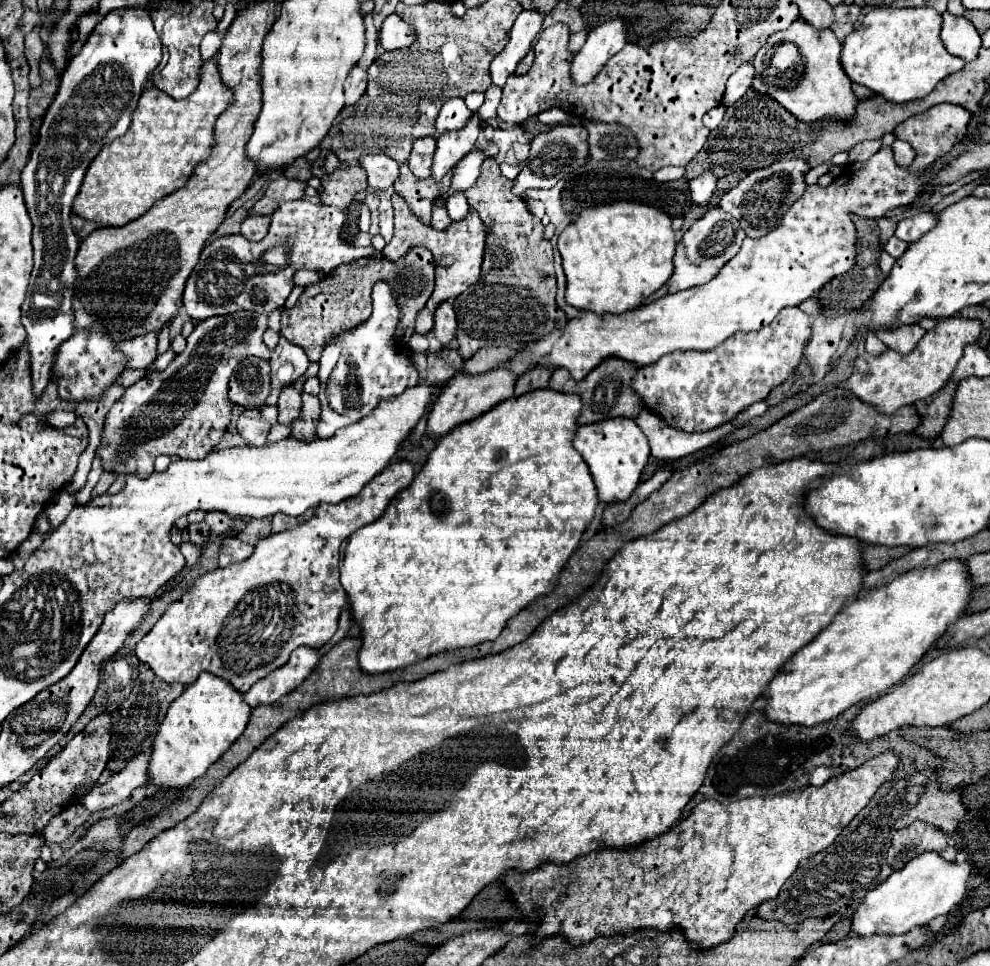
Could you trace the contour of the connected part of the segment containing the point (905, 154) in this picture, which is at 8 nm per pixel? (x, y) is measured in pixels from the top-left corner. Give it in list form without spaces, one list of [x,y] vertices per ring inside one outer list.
[[[896,139],[894,145],[892,145],[892,151],[894,151],[894,161],[896,161],[898,167],[908,167],[912,163],[912,159],[914,159],[912,147],[908,143],[904,143],[904,141]]]

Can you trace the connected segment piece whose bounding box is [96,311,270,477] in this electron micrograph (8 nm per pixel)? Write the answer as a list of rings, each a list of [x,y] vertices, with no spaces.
[[[250,311],[196,323],[186,351],[176,355],[164,371],[152,371],[128,387],[108,411],[102,447],[96,451],[104,469],[118,475],[138,473],[148,477],[158,455],[178,455],[180,459],[202,459],[208,455],[230,423],[234,405],[228,399],[228,381],[234,367],[250,355],[270,359],[270,349],[262,341],[266,329],[268,313],[252,315]]]

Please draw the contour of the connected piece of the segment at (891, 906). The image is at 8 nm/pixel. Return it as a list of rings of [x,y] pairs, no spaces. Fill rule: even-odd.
[[[926,851],[894,871],[880,887],[868,891],[864,903],[852,915],[852,933],[858,935],[900,935],[916,925],[928,925],[938,915],[956,911],[968,893],[968,879],[972,875],[970,861],[946,861],[936,851]]]

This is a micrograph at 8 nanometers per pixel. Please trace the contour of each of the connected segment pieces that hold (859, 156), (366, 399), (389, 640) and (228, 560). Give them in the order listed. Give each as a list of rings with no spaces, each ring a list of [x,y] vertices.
[[[862,141],[858,145],[854,145],[848,153],[850,153],[850,163],[852,161],[866,161],[868,157],[872,157],[878,149],[882,147],[880,141]]]
[[[378,281],[372,289],[372,315],[360,325],[328,339],[320,357],[320,393],[322,415],[318,423],[318,437],[328,439],[338,429],[358,423],[374,411],[380,401],[394,399],[404,389],[418,385],[418,371],[412,359],[402,353],[396,341],[396,327],[400,321],[400,307],[386,281]]]
[[[534,389],[520,397],[512,397],[508,401],[494,405],[478,419],[460,423],[438,441],[434,451],[428,455],[428,461],[416,473],[412,485],[400,491],[396,499],[392,499],[384,515],[376,523],[370,523],[368,527],[362,527],[360,531],[350,535],[348,545],[344,549],[344,559],[340,563],[340,583],[348,591],[352,615],[362,627],[362,639],[364,639],[364,645],[360,649],[362,671],[384,673],[384,671],[404,669],[416,663],[418,659],[426,659],[428,655],[440,651],[452,651],[460,647],[472,647],[482,641],[492,641],[498,637],[498,633],[504,629],[510,617],[514,617],[520,609],[530,605],[540,595],[550,593],[554,589],[556,585],[554,579],[558,577],[570,555],[576,551],[582,533],[588,527],[588,523],[594,519],[594,511],[600,503],[590,469],[572,445],[572,439],[578,431],[580,407],[582,407],[580,395],[564,395],[552,389]]]
[[[238,537],[226,539],[220,545],[220,567],[228,567],[232,563],[240,563],[252,555],[254,547],[248,543],[242,543]]]

